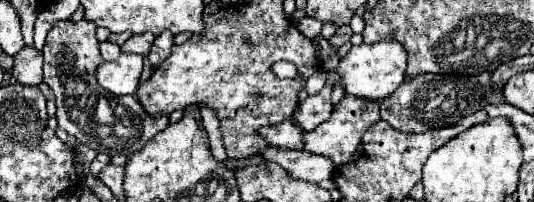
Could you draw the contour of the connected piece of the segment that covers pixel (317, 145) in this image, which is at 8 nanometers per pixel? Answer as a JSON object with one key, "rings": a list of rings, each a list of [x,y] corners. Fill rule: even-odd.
{"rings":[[[346,95],[326,123],[316,127],[316,131],[304,133],[304,151],[330,157],[334,161],[334,165],[350,163],[354,149],[362,143],[364,131],[368,131],[368,127],[372,127],[372,123],[376,123],[376,121],[380,121],[378,101],[368,101],[368,99],[358,99],[358,97]]]}

